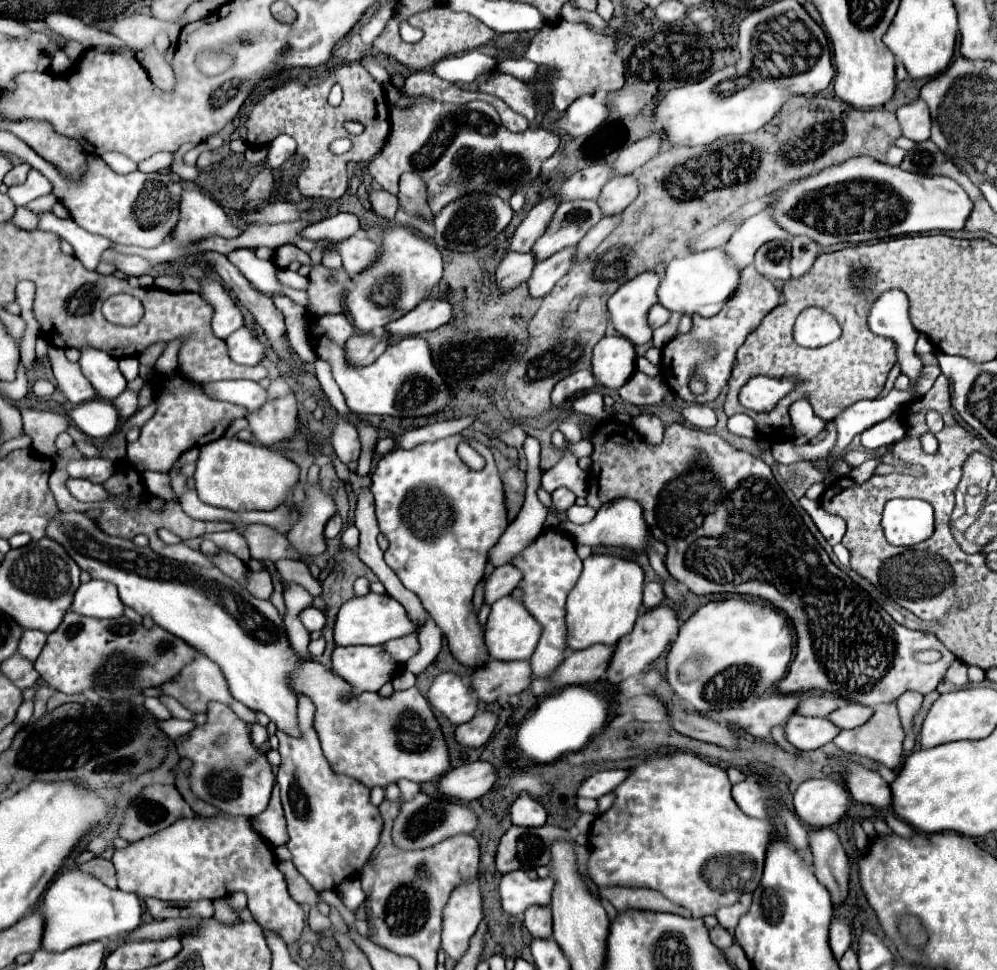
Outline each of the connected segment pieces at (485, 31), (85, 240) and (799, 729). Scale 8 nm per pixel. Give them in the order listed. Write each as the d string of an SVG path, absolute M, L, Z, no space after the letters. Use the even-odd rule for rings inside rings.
M440 2L430 10L424 10L424 12L418 12L414 16L410 16L410 20L417 23L417 25L421 25L422 30L424 30L424 38L420 42L416 42L416 44L404 42L400 38L400 34L398 34L400 18L390 18L384 32L373 42L374 51L393 57L400 60L402 64L414 68L414 66L428 66L428 64L434 64L440 58L484 46L486 42L494 40L494 36L496 36L496 32L492 28L488 28L486 24L482 24L478 18L474 18L474 16L470 16L466 12L454 12L446 4L440 4Z
M38 212L38 230L46 230L46 232L54 232L60 238L64 238L66 242L72 244L76 258L88 268L94 270L100 262L100 256L106 248L110 248L110 240L90 234L84 228L76 226L72 222L72 218L58 218L52 212Z
M794 714L786 724L786 738L798 750L816 750L832 742L838 734L840 728L828 718Z

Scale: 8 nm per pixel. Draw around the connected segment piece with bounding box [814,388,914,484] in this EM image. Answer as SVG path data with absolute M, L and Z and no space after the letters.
M914 388L908 390L908 392L892 390L888 396L882 396L882 398L876 398L876 400L860 400L860 402L852 404L852 408L846 408L838 418L834 418L834 422L838 426L838 442L836 442L836 446L832 448L832 452L828 456L824 456L820 460L814 460L826 472L824 482L830 484L834 480L832 472L828 470L830 460L838 458L840 452L846 450L846 446L852 442L852 438L856 434L862 434L864 430L868 430L876 422L886 420L890 414L894 414L894 410L898 406L908 402L912 396L914 396Z

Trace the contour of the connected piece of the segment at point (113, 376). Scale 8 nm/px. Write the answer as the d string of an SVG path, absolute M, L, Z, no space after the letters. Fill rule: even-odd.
M84 346L80 348L80 360L78 360L82 374L90 380L98 396L104 396L104 400L114 400L124 392L126 378L118 370L118 360L112 358L108 352Z

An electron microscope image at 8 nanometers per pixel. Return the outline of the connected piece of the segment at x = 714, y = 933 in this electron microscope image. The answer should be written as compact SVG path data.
M716 926L716 928L710 930L710 940L712 940L712 944L718 946L720 950L730 948L732 942L734 942L734 938L730 936L730 932L726 932L722 926Z

